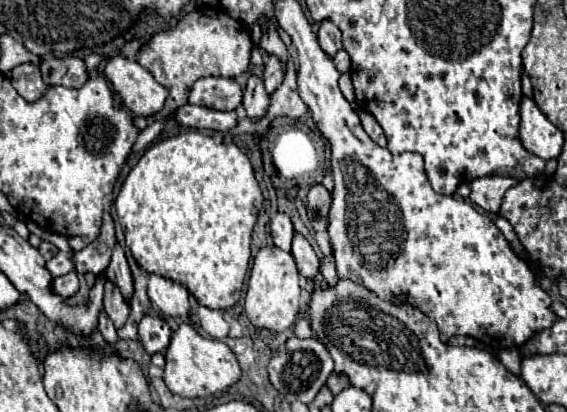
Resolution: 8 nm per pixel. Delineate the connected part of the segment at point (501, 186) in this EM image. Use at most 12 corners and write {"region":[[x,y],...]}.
{"region":[[479,177],[471,181],[471,203],[497,213],[503,195],[519,179]]}

